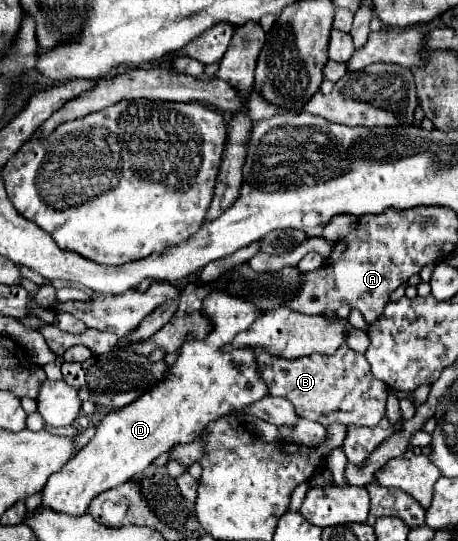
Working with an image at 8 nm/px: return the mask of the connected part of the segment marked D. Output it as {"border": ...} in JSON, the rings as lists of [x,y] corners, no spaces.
{"border":[[[212,289],[204,297],[202,315],[212,323],[210,335],[202,341],[188,335],[178,349],[176,363],[168,367],[168,375],[156,387],[140,395],[136,403],[120,407],[120,411],[108,411],[102,417],[88,445],[48,479],[42,491],[42,505],[68,515],[82,515],[96,495],[132,481],[158,455],[168,453],[170,447],[194,441],[210,421],[240,415],[248,405],[268,395],[268,385],[260,377],[254,351],[222,353],[240,331],[246,331],[262,315],[256,303],[226,289]]]}

